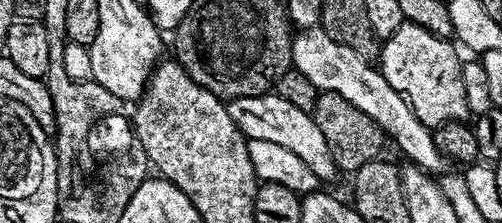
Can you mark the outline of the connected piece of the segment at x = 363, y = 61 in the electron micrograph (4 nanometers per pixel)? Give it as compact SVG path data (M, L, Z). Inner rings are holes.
M305 29L293 37L292 65L298 72L302 72L302 76L306 76L310 80L310 84L316 86L317 91L329 90L335 94L340 94L350 104L354 104L354 108L366 112L366 116L373 118L391 141L392 138L396 141L397 148L408 157L405 159L409 163L419 166L420 169L433 176L443 175L449 169L449 160L435 147L432 139L433 131L426 124L422 124L422 120L418 120L416 113L409 108L408 101L398 92L394 92L394 88L390 88L390 84L384 79L384 75L369 59L358 56L350 48L338 44L324 29Z

